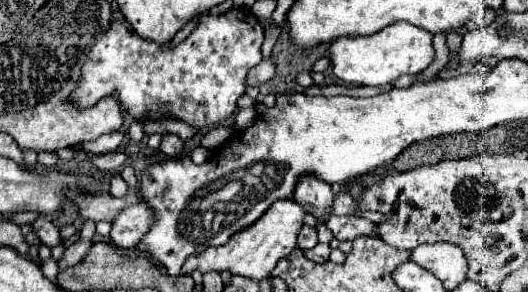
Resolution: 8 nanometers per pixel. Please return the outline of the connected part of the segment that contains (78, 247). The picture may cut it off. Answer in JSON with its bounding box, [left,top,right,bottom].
[59,220,95,270]

